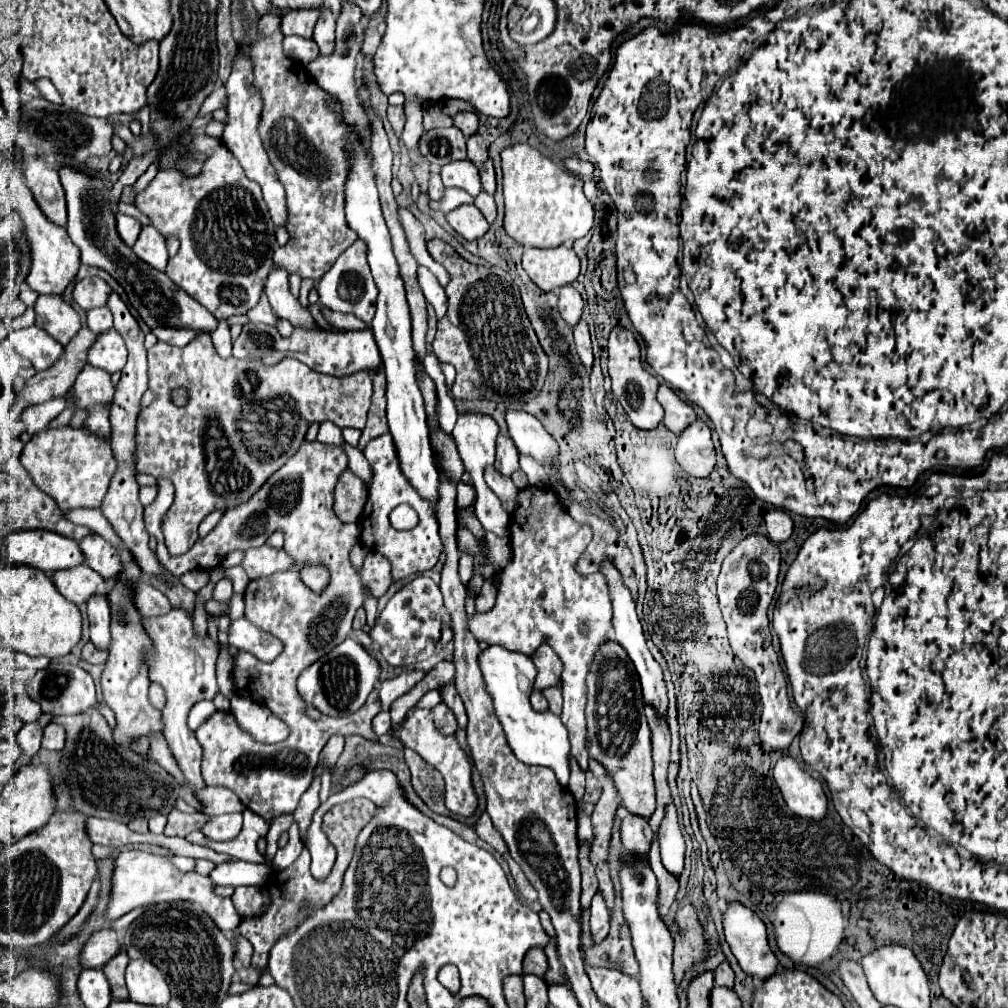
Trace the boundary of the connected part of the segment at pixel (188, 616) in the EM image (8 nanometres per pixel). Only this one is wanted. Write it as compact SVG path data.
M172 608L168 614L162 614L160 618L142 618L142 626L154 644L154 648L146 652L144 656L144 661L149 666L150 680L158 682L166 690L166 698L168 698L166 706L162 710L164 738L188 780L188 786L182 788L182 796L190 806L198 808L200 802L194 796L194 788L204 786L204 780L200 776L202 748L200 748L194 732L186 726L186 718L188 718L190 708L196 702L214 700L214 696L220 692L220 688L216 684L216 674L214 674L220 644L216 640L212 640L208 634L198 636L194 632L192 612L188 612L184 608Z

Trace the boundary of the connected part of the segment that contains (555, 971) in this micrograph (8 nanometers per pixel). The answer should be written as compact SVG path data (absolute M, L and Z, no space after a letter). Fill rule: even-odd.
M550 942L548 948L544 948L544 954L548 958L548 970L544 974L544 980L548 984L564 984L564 974L562 974L560 960L558 960L558 954L556 954L556 944Z

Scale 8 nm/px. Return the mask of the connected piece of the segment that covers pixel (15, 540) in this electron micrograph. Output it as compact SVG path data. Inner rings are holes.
M50 530L12 532L4 540L6 560L12 566L32 566L44 572L74 568L84 562L78 542Z

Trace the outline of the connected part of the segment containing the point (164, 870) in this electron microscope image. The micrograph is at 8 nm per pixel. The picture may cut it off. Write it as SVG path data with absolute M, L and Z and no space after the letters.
M130 850L118 856L114 878L112 878L112 898L108 904L108 918L116 920L134 908L142 908L142 906L150 906L158 902L176 902L176 900L186 900L200 906L203 904L202 910L225 934L232 934L241 922L231 898L217 896L208 876L194 872L180 872L176 866L172 866L170 860L152 852Z

